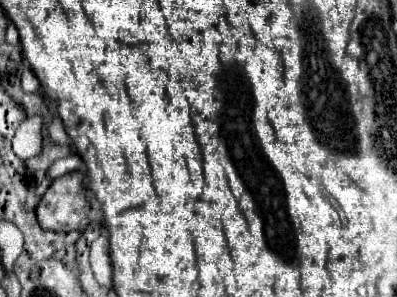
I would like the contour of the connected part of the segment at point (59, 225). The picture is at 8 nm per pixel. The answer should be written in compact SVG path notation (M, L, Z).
M72 172L56 178L36 206L38 224L52 232L82 232L88 226L90 204L84 190L84 174Z

